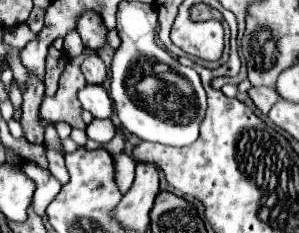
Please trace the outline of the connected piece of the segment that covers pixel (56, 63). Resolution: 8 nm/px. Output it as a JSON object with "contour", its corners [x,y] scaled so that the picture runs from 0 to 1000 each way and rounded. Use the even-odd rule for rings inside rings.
{"contour":[[[177,197],[164,202],[151,270],[151,408],[181,408],[187,399],[194,330],[214,305],[227,262],[231,253],[211,219],[197,219]]]}

